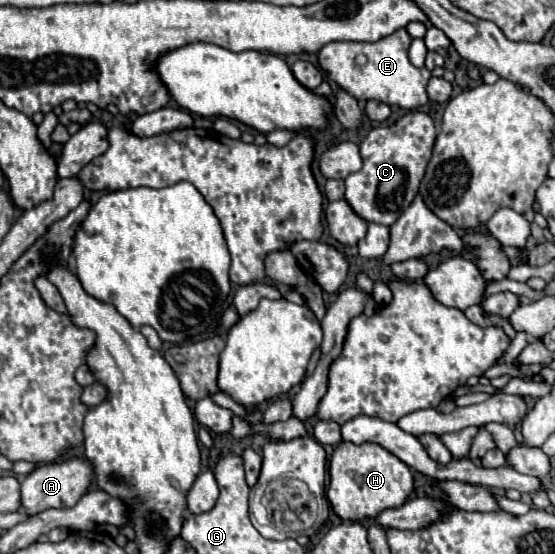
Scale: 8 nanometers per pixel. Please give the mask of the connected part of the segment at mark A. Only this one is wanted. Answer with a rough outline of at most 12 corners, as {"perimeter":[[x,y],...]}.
{"perimeter":[[86,458],[36,466],[22,482],[26,514],[72,508],[94,480]]}

